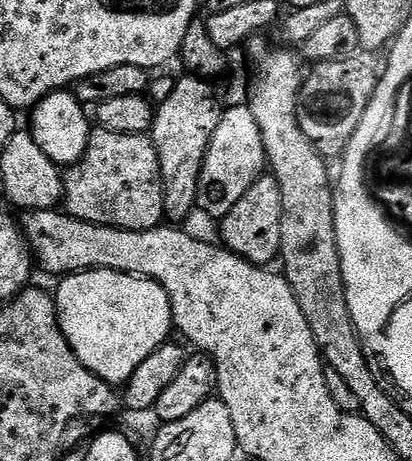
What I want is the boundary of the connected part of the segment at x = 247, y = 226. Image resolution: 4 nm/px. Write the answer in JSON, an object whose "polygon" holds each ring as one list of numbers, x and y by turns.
{"polygon":[[263,173,239,197,235,209,219,220,221,227,220,246,224,247,230,255,238,255,256,267,268,268,269,263,278,258,281,253,281,238,279,237,279,221,283,217,283,197,279,193,279,181,271,173]]}

